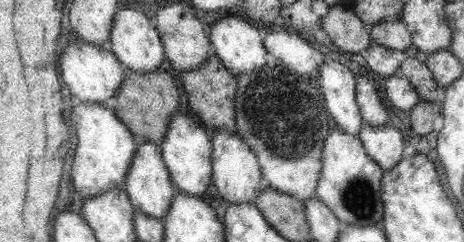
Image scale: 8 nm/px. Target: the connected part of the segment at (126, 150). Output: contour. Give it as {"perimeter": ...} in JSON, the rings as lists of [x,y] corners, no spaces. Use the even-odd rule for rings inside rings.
{"perimeter":[[[74,101],[69,119],[77,131],[77,147],[70,166],[70,181],[75,191],[85,200],[103,192],[125,189],[125,176],[129,175],[136,155],[132,132],[115,116],[110,105]]]}

